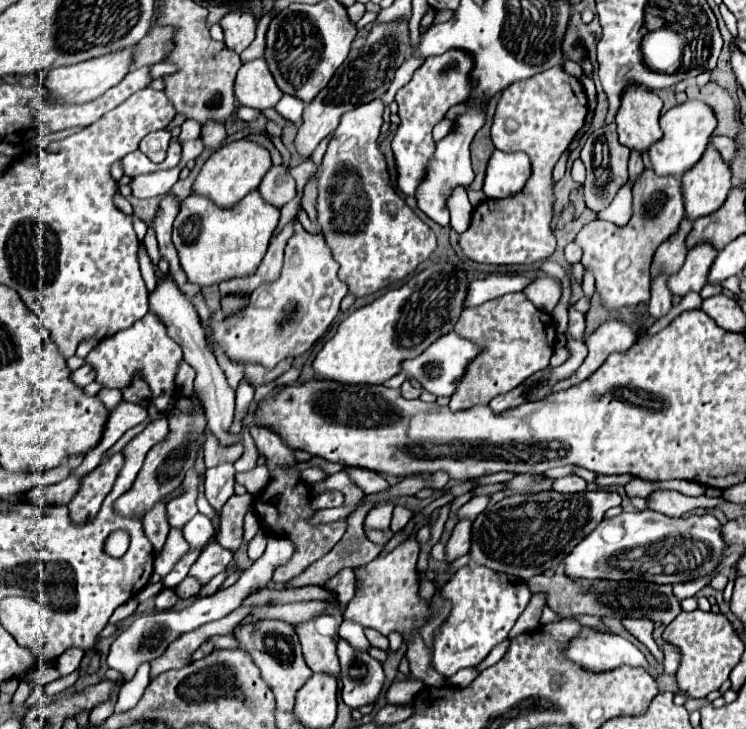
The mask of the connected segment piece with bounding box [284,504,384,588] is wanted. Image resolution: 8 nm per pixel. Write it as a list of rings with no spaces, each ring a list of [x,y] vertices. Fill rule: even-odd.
[[[366,504],[362,508],[356,508],[354,514],[348,516],[348,530],[340,538],[340,542],[334,546],[332,552],[328,552],[324,558],[320,558],[314,566],[310,566],[306,572],[290,580],[284,588],[300,588],[300,586],[324,586],[326,580],[336,576],[344,568],[358,568],[358,564],[368,564],[374,560],[384,546],[378,546],[370,542],[364,534],[364,518],[368,510],[374,504]]]

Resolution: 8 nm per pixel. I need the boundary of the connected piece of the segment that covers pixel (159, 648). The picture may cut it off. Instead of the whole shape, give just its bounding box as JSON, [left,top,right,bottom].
[106,536,294,680]

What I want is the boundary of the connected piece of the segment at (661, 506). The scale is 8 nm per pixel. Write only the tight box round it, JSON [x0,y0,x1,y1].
[648,490,727,518]

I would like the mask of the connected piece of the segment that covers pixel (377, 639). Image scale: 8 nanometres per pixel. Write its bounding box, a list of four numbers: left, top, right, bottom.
[364,628,388,650]

